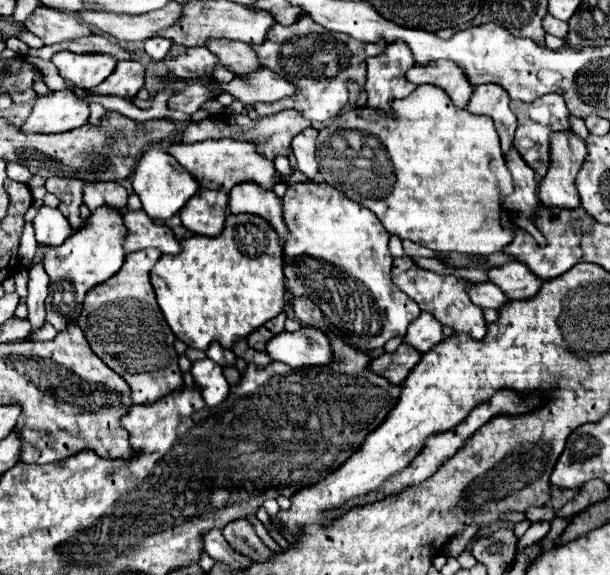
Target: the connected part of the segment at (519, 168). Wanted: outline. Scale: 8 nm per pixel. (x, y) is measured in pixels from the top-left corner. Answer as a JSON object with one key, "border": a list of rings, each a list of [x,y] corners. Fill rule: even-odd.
{"border":[[[510,148],[508,154],[506,154],[506,166],[508,166],[512,180],[514,180],[514,192],[510,196],[504,196],[504,206],[516,206],[516,210],[520,212],[516,226],[530,232],[536,238],[536,242],[540,246],[544,246],[544,236],[534,226],[534,216],[532,216],[536,212],[536,202],[538,202],[534,172],[518,156],[518,152],[514,148]]]}

